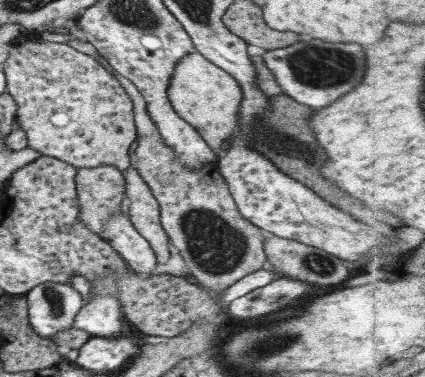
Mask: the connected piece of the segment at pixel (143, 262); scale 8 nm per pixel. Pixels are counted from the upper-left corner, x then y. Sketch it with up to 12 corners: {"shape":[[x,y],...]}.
{"shape":[[126,208],[104,225],[109,242],[135,273],[154,275],[157,256]]}

